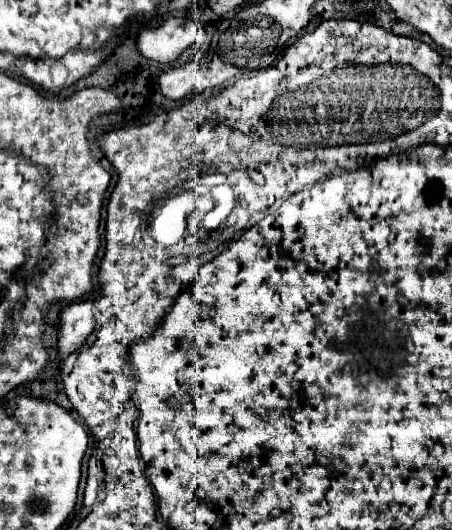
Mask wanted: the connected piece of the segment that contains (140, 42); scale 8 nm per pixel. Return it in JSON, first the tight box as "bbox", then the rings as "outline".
{"bbox":[137,17,205,63],"outline":[[[169,17],[157,29],[143,29],[137,37],[137,47],[147,59],[157,63],[171,63],[203,35],[205,29],[199,21]]]}

